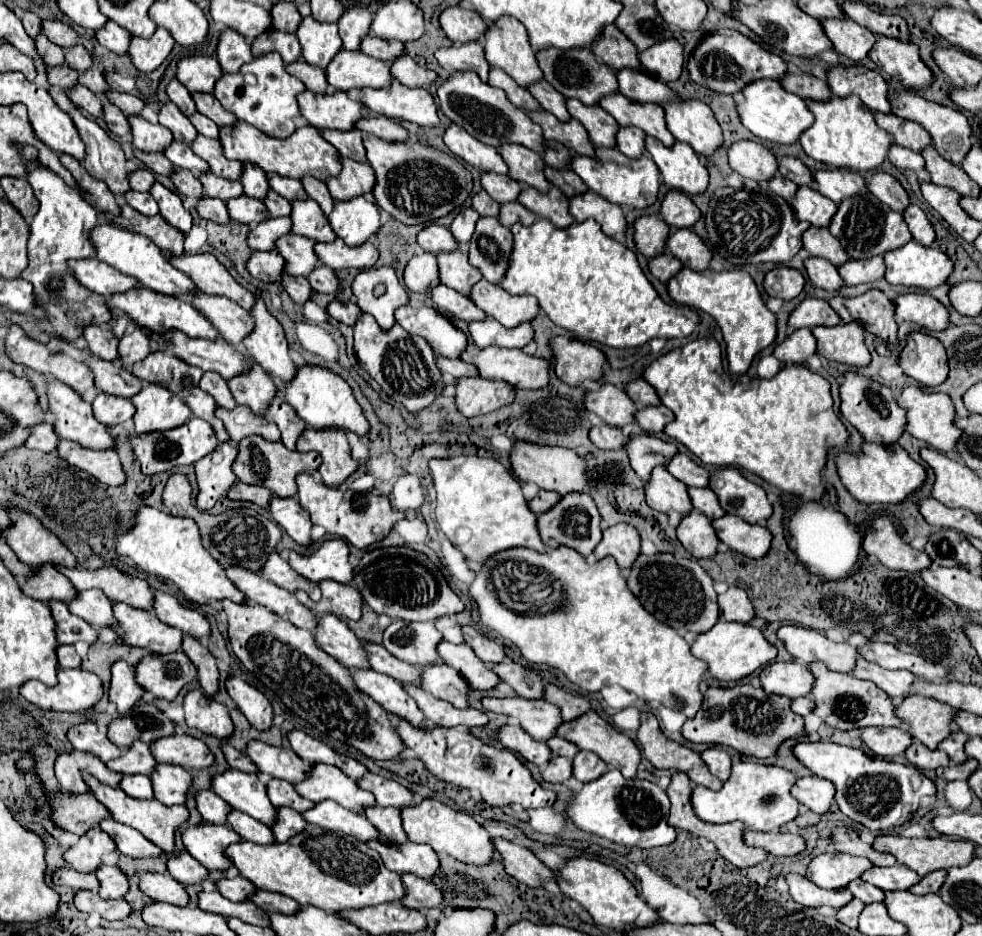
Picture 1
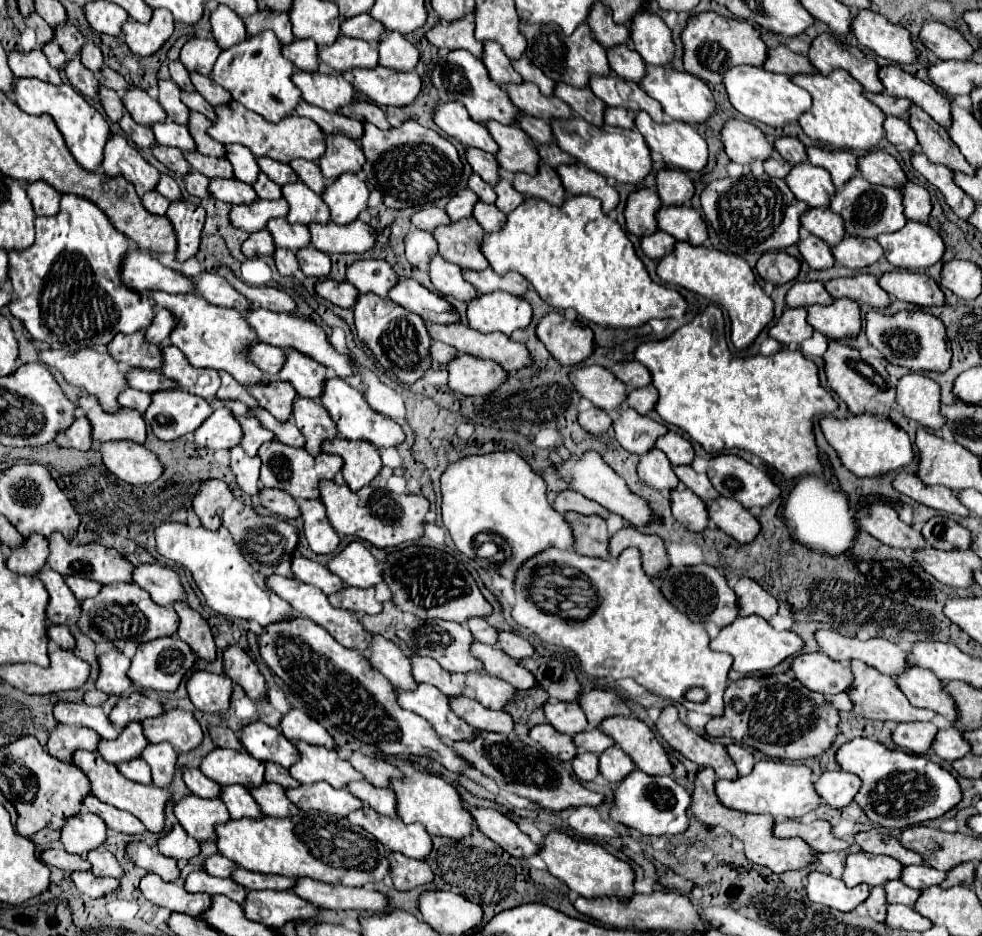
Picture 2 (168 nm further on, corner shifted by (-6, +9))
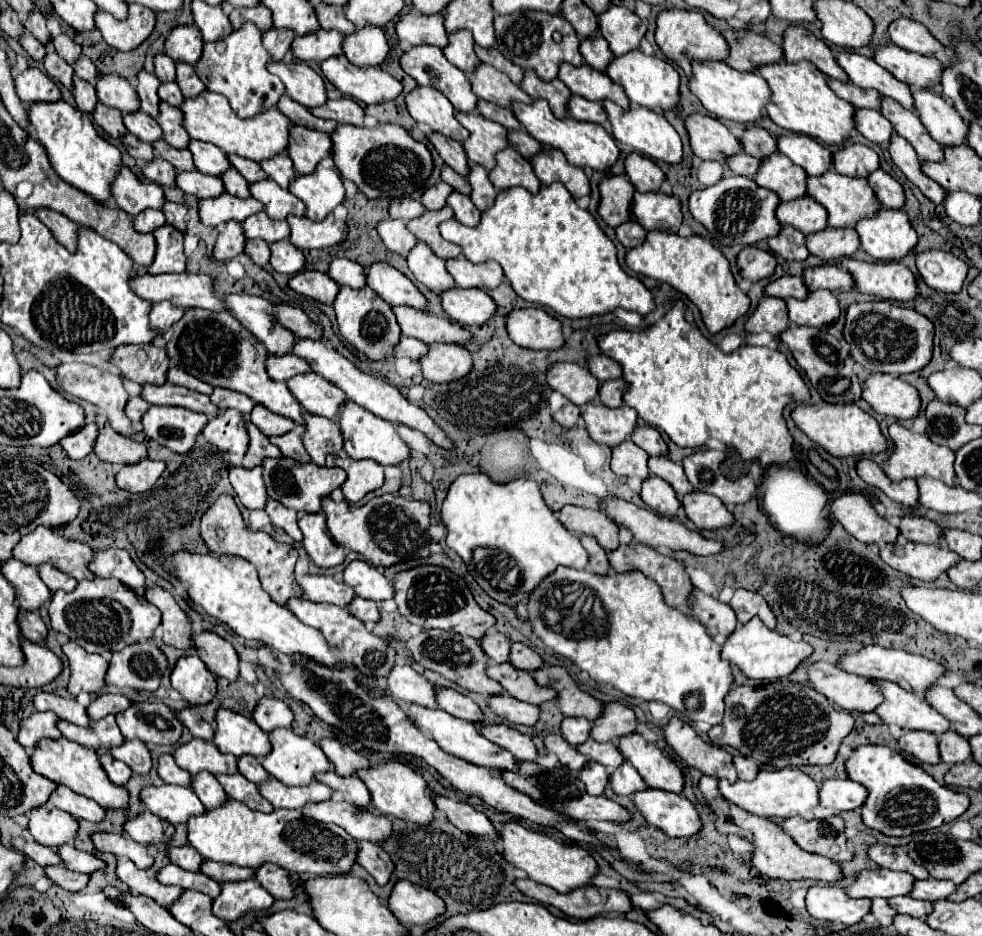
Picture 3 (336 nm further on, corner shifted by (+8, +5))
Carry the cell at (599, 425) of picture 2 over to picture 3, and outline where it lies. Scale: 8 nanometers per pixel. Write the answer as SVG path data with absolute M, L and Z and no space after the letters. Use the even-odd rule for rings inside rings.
M567 402L559 412L553 414L553 420L557 424L561 424L563 428L571 428L579 418L581 418L581 410L575 404L571 404L571 402Z

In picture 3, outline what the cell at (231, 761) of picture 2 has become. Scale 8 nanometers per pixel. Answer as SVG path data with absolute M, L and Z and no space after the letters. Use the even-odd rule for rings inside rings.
M191 738L187 744L175 748L173 758L177 766L187 770L189 774L197 774L197 770L209 770L211 774L235 774L237 758L233 754L221 754L213 742Z

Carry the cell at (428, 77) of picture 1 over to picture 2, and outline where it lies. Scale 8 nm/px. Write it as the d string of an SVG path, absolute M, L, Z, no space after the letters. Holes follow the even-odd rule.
M389 32L379 42L379 64L397 72L411 72L419 64L419 50L399 32Z

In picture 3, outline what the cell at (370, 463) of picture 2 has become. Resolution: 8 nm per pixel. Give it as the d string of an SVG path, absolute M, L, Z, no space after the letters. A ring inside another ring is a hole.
M333 454L327 458L327 466L337 466L347 472L347 482L341 490L349 502L359 502L365 494L381 488L385 480L383 466L377 466L377 462L357 462L349 456Z

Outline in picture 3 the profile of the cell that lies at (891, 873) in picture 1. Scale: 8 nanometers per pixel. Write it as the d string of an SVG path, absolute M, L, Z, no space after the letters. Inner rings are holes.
M915 880L913 884L913 898L917 900L929 900L929 902L937 902L937 900L947 900L947 896L951 896L957 890L957 884L949 882L949 880Z

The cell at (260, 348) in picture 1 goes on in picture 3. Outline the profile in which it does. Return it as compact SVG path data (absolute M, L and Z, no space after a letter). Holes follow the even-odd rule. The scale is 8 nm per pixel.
M299 374L289 380L289 390L297 396L309 414L337 420L339 408L347 402L347 394L319 374Z

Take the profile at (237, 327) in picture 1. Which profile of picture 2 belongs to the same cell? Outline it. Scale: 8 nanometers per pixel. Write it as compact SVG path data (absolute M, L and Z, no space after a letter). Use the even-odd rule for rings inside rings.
M251 306L249 310L243 312L243 318L245 322L251 326L251 330L257 334L257 338L261 342L267 342L267 344L273 344L273 346L281 346L281 348L299 348L303 354L315 358L317 362L321 362L323 366L327 366L335 376L339 378L347 378L353 374L351 366L349 366L349 360L339 354L329 342L327 342L327 336L325 332L321 330L321 326L317 326L315 322L311 320L305 320L301 316L291 316L291 314L285 314L285 312L271 312L271 310L263 310L263 308L255 308Z

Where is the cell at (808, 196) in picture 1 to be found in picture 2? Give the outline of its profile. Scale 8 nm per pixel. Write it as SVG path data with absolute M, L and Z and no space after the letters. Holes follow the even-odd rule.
M809 162L793 166L785 182L795 198L805 202L809 208L829 208L831 198L837 192L827 170L811 166Z

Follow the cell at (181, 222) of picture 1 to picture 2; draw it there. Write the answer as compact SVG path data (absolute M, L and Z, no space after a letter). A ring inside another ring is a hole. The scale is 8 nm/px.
M185 198L175 200L169 204L167 218L171 220L179 244L177 244L177 262L185 262L193 254L197 254L199 248L199 238L201 238L201 228L205 224L205 210Z

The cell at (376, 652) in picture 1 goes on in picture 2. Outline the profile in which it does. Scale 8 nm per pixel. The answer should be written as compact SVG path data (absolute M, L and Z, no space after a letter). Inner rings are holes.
M415 654L415 656L409 656L409 662L411 662L411 674L413 674L415 680L433 684L445 696L459 696L459 694L463 694L463 688L459 684L455 684L451 680L451 674L447 670L443 670L433 658Z

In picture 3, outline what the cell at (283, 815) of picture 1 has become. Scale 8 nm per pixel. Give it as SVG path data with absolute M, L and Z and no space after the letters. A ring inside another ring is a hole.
M217 774L215 776L219 780L219 784L223 786L223 790L227 792L229 798L245 802L249 808L257 810L257 812L271 812L273 806L259 794L257 784L249 782L245 776L241 774Z

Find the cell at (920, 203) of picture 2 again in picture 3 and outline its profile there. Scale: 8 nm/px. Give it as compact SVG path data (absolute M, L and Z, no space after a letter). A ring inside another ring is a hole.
M881 168L869 174L869 184L873 188L873 192L877 194L879 202L885 208L901 208L905 202L905 194L899 182L895 182L887 172L883 172Z

